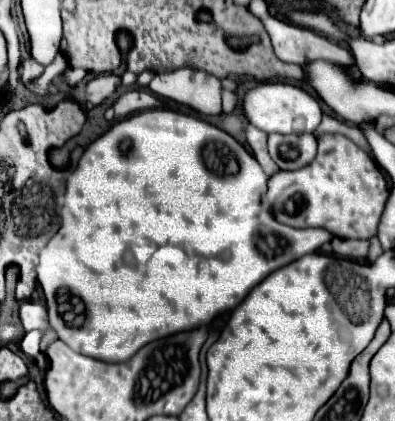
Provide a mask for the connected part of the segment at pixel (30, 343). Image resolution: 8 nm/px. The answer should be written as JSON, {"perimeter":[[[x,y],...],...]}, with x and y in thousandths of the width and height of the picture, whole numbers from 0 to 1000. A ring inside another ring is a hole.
{"perimeter":[[[94,784],[76,786],[58,800],[56,812],[51,812],[51,822],[56,822],[56,831],[61,831],[71,846],[91,850],[101,838],[101,808],[104,789]]]}

